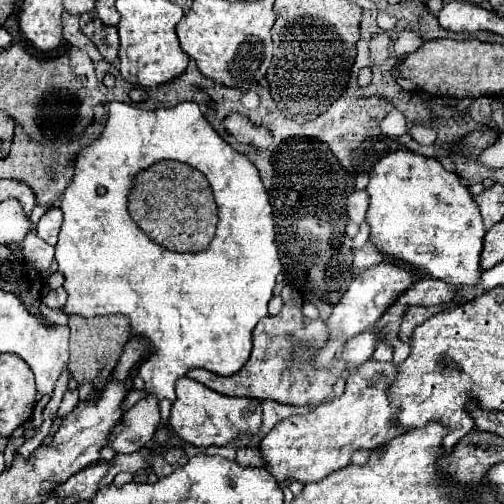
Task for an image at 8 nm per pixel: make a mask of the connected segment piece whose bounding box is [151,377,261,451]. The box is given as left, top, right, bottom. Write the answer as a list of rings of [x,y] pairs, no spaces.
[[[181,377],[175,383],[175,391],[177,391],[177,399],[173,401],[167,423],[163,423],[153,435],[153,441],[151,441],[153,451],[157,451],[159,447],[165,447],[169,443],[171,433],[195,447],[205,449],[205,447],[223,446],[233,441],[237,431],[255,435],[261,427],[261,403],[255,399],[227,397],[189,377]]]

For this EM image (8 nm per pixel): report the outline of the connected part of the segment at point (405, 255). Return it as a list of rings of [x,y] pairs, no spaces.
[[[397,149],[381,157],[369,175],[371,181],[367,193],[371,205],[367,211],[367,223],[371,227],[371,243],[375,243],[387,257],[399,259],[435,279],[477,287],[481,283],[481,249],[487,229],[469,187],[461,183],[459,175],[447,171],[439,159],[423,157],[409,149]]]

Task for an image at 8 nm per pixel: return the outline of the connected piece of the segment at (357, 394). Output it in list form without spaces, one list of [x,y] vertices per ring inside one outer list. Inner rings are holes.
[[[369,359],[349,373],[345,393],[341,397],[321,403],[307,415],[293,415],[277,423],[275,429],[261,441],[261,451],[267,461],[265,469],[271,471],[281,485],[289,479],[313,483],[325,479],[333,471],[339,471],[343,465],[349,465],[355,451],[381,447],[401,435],[405,429],[397,425],[397,409],[391,407],[387,395],[387,387],[395,381],[395,373],[395,363]]]

